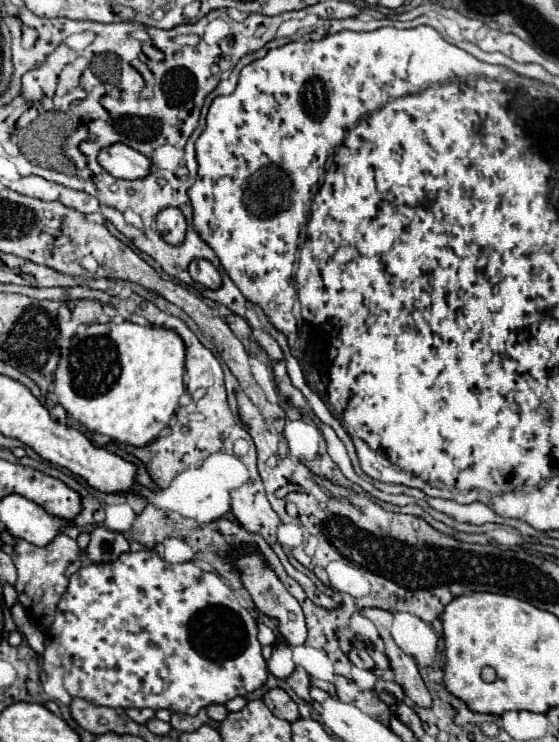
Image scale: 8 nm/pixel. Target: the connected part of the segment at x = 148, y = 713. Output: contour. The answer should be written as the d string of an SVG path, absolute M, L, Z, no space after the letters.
M127 709L127 715L135 721L135 723L147 723L155 711L153 709Z

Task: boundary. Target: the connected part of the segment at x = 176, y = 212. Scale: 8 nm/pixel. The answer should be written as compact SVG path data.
M167 207L167 209L161 209L155 217L157 221L157 231L159 235L171 243L171 245L179 245L185 237L185 227L187 227L187 221L181 213L179 207Z

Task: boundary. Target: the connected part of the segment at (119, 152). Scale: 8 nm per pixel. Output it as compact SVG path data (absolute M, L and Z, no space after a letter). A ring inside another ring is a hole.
M115 143L99 151L99 165L119 179L139 179L149 173L149 159L129 145Z

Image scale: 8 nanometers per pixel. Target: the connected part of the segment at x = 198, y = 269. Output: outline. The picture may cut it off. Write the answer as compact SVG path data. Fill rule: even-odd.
M195 259L195 261L191 261L189 273L191 273L191 277L193 277L197 283L201 283L201 285L205 285L205 287L209 287L209 289L217 289L217 287L221 285L221 275L219 275L219 271L217 271L215 265L213 265L211 261L207 261L207 259Z

